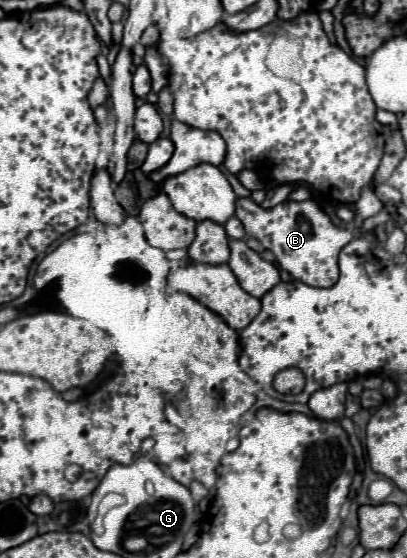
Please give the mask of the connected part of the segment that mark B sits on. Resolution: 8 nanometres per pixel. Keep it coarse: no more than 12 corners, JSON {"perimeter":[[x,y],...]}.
{"perimeter":[[314,200],[236,218],[292,278],[330,288],[354,238]]}

